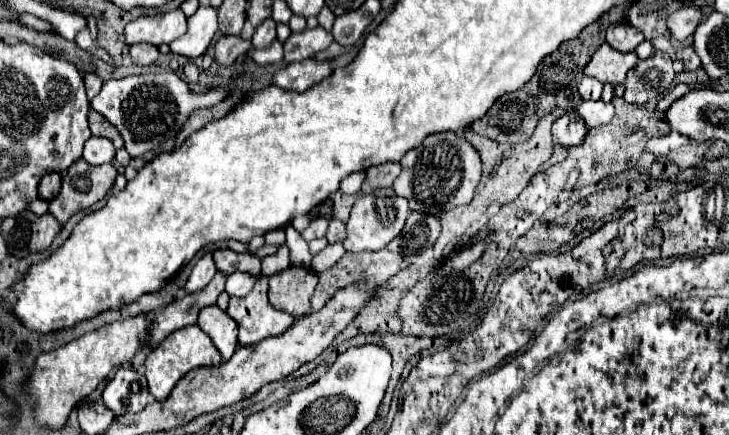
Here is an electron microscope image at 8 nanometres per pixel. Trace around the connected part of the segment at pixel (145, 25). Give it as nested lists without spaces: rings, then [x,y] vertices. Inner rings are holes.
[[[181,8],[169,10],[157,16],[139,16],[125,26],[125,42],[139,44],[147,42],[153,46],[171,44],[187,30],[187,18]]]

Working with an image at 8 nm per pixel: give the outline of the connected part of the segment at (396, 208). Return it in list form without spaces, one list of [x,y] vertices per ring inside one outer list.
[[[379,188],[379,190],[373,190],[373,194],[357,198],[351,208],[351,216],[347,220],[347,238],[343,240],[345,250],[349,252],[381,250],[385,244],[389,244],[389,240],[393,240],[393,236],[401,232],[409,214],[411,212],[409,212],[407,200],[399,198],[391,188]]]

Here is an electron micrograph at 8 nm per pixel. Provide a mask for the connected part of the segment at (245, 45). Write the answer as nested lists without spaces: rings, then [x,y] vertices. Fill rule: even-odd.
[[[221,36],[215,44],[215,60],[223,66],[231,66],[241,54],[249,50],[249,42],[239,36]]]

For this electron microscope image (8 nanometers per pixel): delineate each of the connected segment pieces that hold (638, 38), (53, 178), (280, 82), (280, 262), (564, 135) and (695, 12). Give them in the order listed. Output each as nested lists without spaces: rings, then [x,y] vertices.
[[[627,22],[611,24],[607,28],[607,44],[619,52],[633,52],[643,40],[643,34]]]
[[[53,172],[53,174],[45,174],[45,176],[41,178],[37,190],[39,190],[41,200],[47,200],[47,202],[49,202],[53,196],[57,196],[59,188],[61,188],[61,176],[59,176],[57,172]]]
[[[305,60],[305,62],[293,62],[281,68],[271,84],[283,88],[283,90],[295,90],[295,92],[305,92],[313,84],[321,82],[331,74],[331,64],[329,62],[319,62],[319,60]]]
[[[283,244],[275,254],[271,254],[271,256],[265,256],[263,260],[263,274],[265,276],[271,276],[271,274],[275,274],[277,270],[283,270],[283,268],[287,268],[291,262],[289,262],[289,248]]]
[[[567,110],[555,124],[553,124],[553,138],[571,148],[571,146],[577,146],[585,140],[585,134],[587,134],[587,126],[585,126],[585,120],[573,112],[573,110]]]
[[[687,6],[687,8],[679,8],[675,10],[669,20],[667,20],[667,26],[671,30],[671,36],[677,38],[679,42],[683,42],[685,38],[689,38],[697,24],[703,20],[703,12],[701,8],[695,8],[695,6]]]

